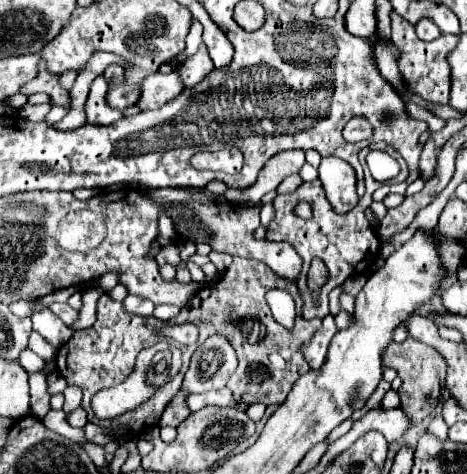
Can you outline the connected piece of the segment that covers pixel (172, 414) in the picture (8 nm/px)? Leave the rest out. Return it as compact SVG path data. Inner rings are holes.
M179 390L173 396L173 400L169 402L167 410L161 416L159 426L173 426L173 428L177 428L177 424L181 424L189 416L189 410L185 406L185 398L187 398L187 392L183 392L183 390Z

